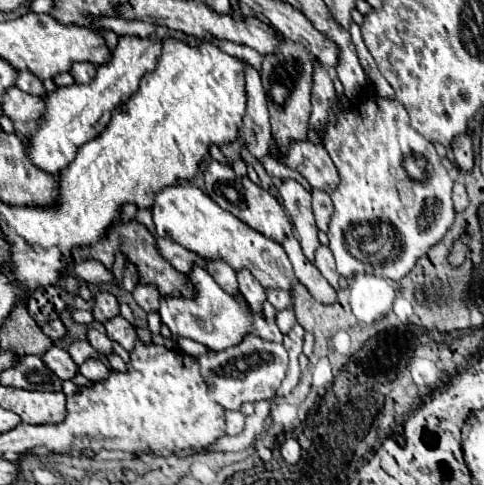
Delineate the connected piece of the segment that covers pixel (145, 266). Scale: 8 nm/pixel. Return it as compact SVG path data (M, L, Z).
M117 221L111 227L111 231L107 233L105 239L101 239L99 243L95 243L91 247L75 251L75 257L77 257L77 261L81 261L81 259L99 259L105 267L111 267L117 251L123 251L127 255L127 261L133 261L137 265L139 275L141 275L141 279L139 279L141 283L155 283L157 289L161 291L161 295L185 295L185 297L193 297L193 287L189 285L187 277L183 273L175 271L167 261L161 259L157 247L155 247L155 237L143 225L139 225L137 221L131 221L129 225L123 225L123 223Z

